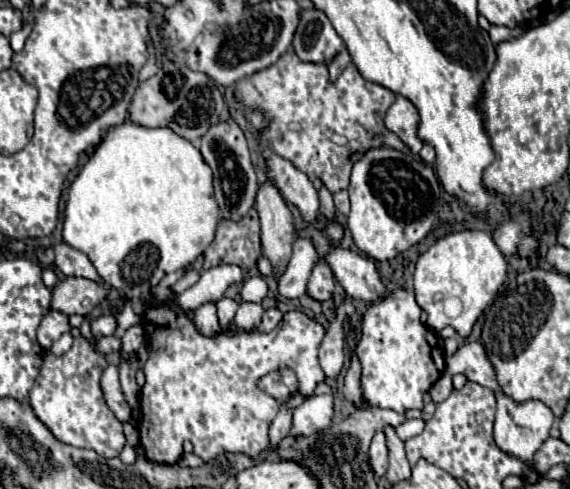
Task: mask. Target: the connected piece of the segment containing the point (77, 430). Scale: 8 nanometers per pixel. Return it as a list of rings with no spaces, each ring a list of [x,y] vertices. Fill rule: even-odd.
[[[84,337],[74,339],[72,349],[64,355],[56,357],[52,351],[48,351],[42,359],[40,375],[30,391],[30,407],[58,441],[82,449],[94,449],[102,457],[116,457],[126,439],[122,433],[122,423],[108,409],[104,391],[100,387],[106,367],[106,357],[98,353]]]

